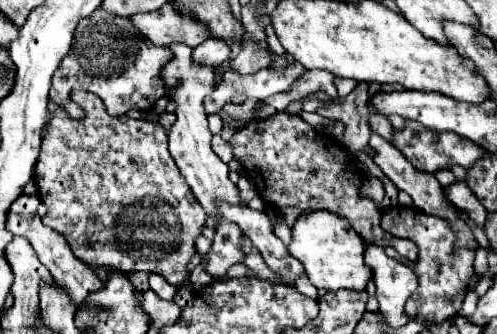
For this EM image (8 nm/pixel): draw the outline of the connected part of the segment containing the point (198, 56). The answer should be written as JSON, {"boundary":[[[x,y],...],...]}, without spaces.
{"boundary":[[[208,39],[204,43],[200,43],[198,47],[194,47],[192,51],[192,59],[196,65],[204,65],[210,69],[216,69],[218,65],[222,65],[226,59],[230,57],[230,47],[226,41],[218,41],[218,39]]]}

